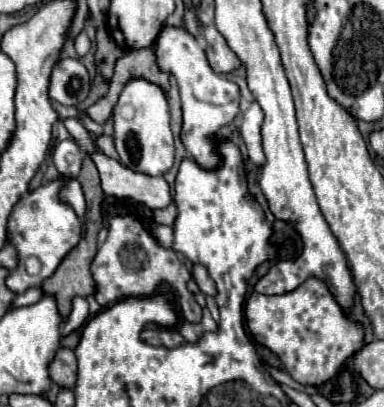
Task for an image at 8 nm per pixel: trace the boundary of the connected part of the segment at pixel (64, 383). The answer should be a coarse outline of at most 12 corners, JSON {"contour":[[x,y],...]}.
{"contour":[[59,347],[49,363],[49,377],[59,387],[73,387],[77,359]]}

